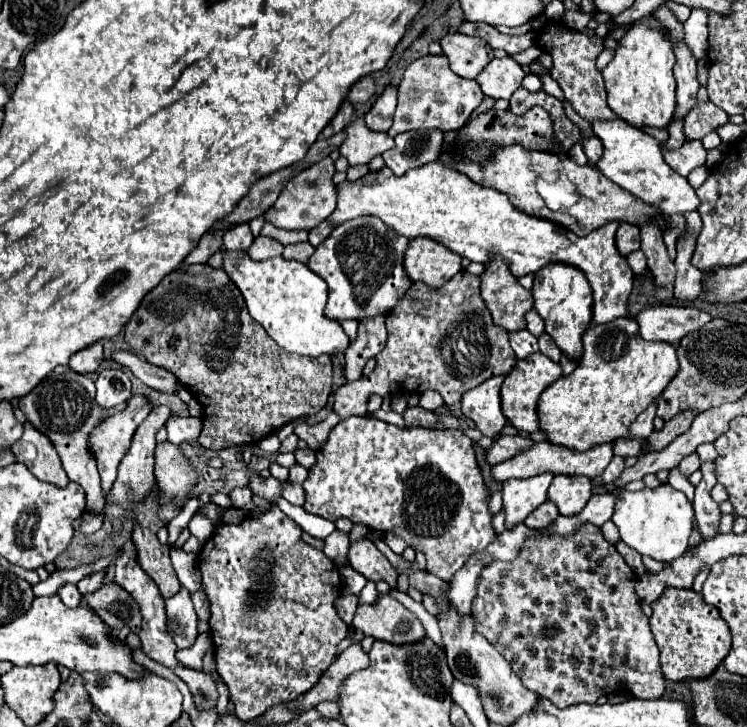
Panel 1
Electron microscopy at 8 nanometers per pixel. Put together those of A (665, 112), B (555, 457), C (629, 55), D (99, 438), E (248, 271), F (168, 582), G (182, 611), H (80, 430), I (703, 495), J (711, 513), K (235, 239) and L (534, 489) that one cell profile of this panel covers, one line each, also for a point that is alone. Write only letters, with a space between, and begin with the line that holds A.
A C
B
D
E
F
G
H
I J
K
L

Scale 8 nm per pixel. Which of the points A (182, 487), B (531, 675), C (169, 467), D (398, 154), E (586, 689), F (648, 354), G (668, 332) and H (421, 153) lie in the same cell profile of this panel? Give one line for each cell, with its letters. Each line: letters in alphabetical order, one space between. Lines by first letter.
A C
B E
D H
F
G

